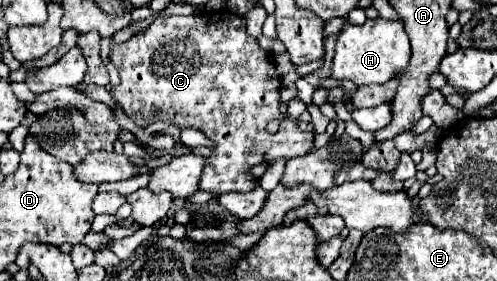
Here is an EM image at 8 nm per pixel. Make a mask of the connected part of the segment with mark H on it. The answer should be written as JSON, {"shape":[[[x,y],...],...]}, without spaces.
{"shape":[[[383,18],[367,20],[363,26],[345,22],[339,32],[337,44],[335,44],[331,78],[351,80],[357,86],[385,84],[397,72],[401,72],[409,66],[409,56],[411,56],[411,48],[409,48],[409,40],[407,40],[407,34],[405,34],[401,22],[383,20]]]}

